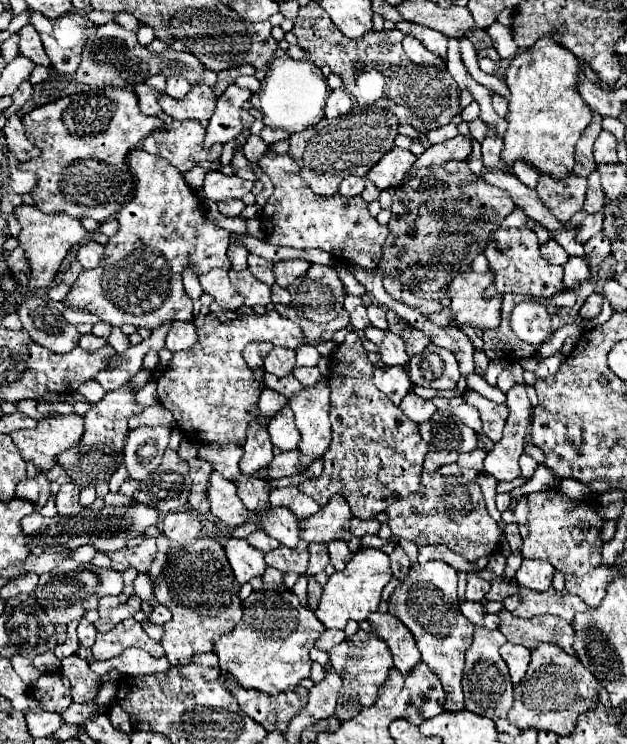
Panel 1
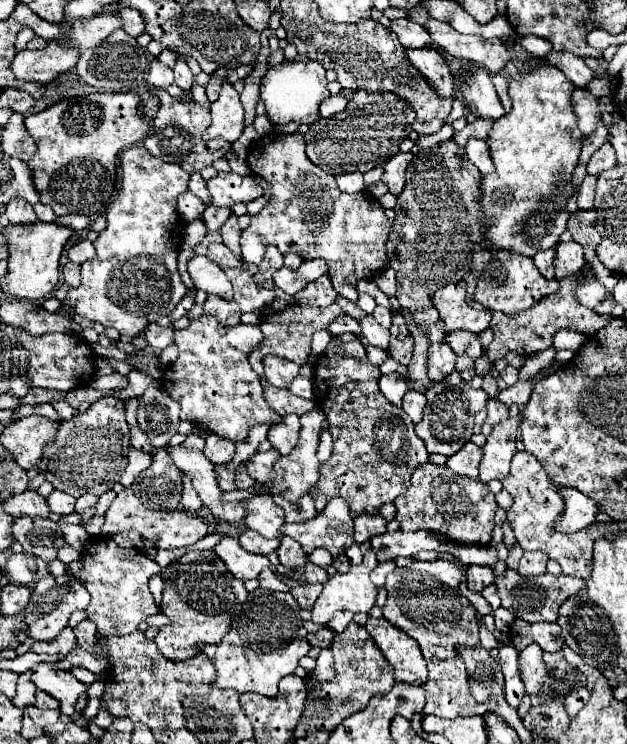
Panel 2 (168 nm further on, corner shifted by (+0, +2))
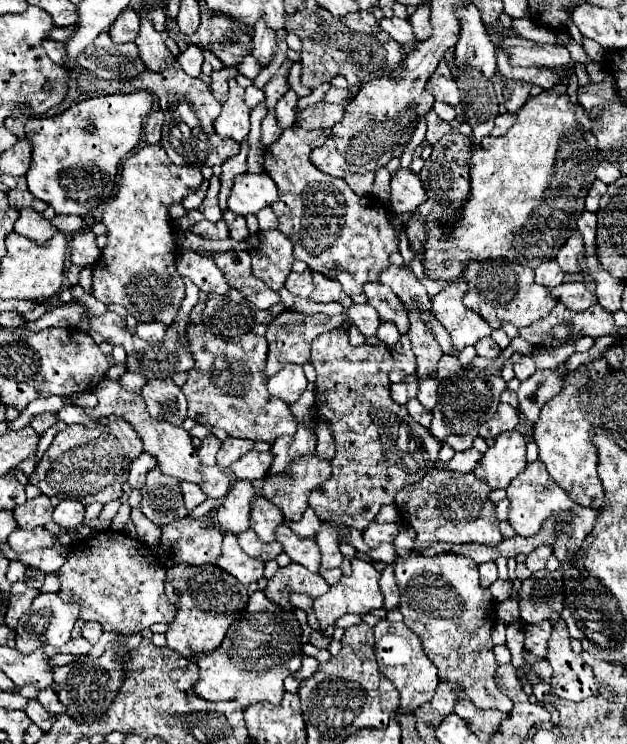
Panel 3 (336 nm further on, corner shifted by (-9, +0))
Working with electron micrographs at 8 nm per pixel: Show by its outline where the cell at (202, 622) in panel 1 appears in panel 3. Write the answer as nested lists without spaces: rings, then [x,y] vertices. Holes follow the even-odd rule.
[[[205,563],[203,567],[173,565],[167,571],[165,595],[177,607],[177,615],[169,623],[169,631],[165,633],[167,647],[189,661],[195,661],[197,653],[209,653],[219,647],[229,625],[247,609],[249,599],[247,587],[243,583],[211,563]]]

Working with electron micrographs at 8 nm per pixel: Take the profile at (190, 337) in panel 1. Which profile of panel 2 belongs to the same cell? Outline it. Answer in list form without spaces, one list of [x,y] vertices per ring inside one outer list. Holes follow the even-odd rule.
[[[156,323],[148,325],[144,331],[142,331],[142,337],[148,341],[148,345],[152,345],[156,351],[162,351],[166,349],[170,343],[174,343],[172,337],[174,335],[174,327],[160,327]]]

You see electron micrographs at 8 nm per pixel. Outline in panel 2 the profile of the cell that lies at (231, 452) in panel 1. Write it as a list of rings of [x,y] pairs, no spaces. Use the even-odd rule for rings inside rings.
[[[210,435],[206,439],[206,447],[204,447],[204,455],[212,461],[212,463],[230,463],[234,457],[234,443],[230,439],[218,437],[218,435]]]

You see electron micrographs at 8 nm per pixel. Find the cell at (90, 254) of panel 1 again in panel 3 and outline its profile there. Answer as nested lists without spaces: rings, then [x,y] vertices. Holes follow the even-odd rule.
[[[83,231],[77,233],[71,239],[71,263],[81,265],[81,267],[91,267],[99,259],[99,247],[95,243],[95,233],[93,231]]]

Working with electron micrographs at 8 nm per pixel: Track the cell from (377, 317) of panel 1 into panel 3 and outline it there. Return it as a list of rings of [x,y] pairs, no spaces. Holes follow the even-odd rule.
[[[381,323],[379,325],[379,331],[377,331],[377,337],[387,345],[387,347],[393,347],[397,341],[399,341],[399,331],[393,323]]]

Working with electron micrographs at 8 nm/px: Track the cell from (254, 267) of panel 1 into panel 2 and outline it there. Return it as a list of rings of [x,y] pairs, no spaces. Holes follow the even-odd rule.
[[[268,245],[266,247],[266,257],[262,259],[262,263],[258,265],[260,267],[260,273],[266,277],[266,279],[272,279],[272,275],[284,267],[284,257],[282,253],[274,247],[274,245]]]

